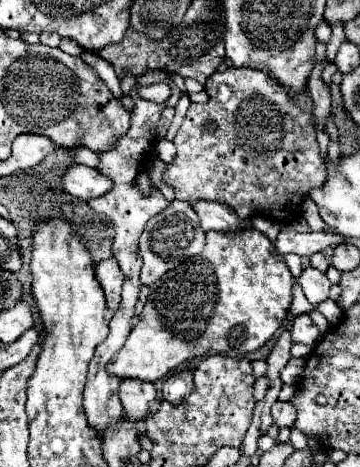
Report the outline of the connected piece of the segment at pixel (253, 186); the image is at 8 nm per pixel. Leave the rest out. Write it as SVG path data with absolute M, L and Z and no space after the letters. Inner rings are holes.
M228 67L225 71L216 71L216 73L210 75L210 79L206 81L206 93L208 93L206 103L190 103L190 109L188 109L188 113L184 117L184 123L180 125L180 129L178 129L178 133L174 137L174 145L178 149L178 155L166 167L166 171L162 175L162 181L174 189L176 199L180 199L180 201L190 201L192 203L192 201L206 199L206 201L226 203L242 219L252 219L256 215L266 215L266 217L272 217L272 219L278 219L278 221L296 219L300 215L300 205L306 199L308 191L314 189L314 187L322 187L324 179L326 179L326 167L324 167L324 161L320 159L320 147L316 143L316 133L314 133L314 121L312 121L314 103L310 103L310 91L304 89L298 95L288 95L288 91L284 91L284 87L276 79L270 79L270 75L266 71L250 69L250 67L240 67L240 69ZM204 123L214 123L214 129L206 131Z

